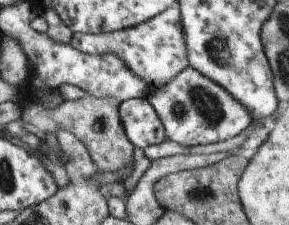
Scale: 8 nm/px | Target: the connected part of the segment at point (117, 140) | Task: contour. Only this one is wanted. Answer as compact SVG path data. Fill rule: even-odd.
M98 95L86 96L77 101L61 101L54 109L38 108L37 104L28 104L20 111L20 118L36 128L37 134L53 134L60 131L70 132L88 152L89 158L99 172L119 172L132 161L134 146L127 140L117 116L117 107L121 100Z

